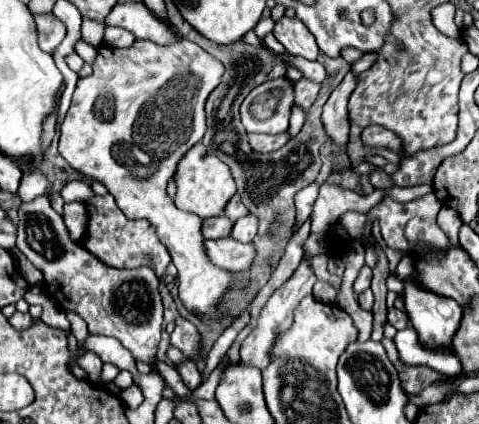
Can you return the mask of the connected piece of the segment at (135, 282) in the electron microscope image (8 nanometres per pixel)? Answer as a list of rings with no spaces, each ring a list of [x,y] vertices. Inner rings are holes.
[[[48,197],[22,203],[18,217],[16,247],[42,271],[46,289],[62,309],[76,311],[88,323],[90,333],[116,337],[136,361],[148,363],[156,371],[156,351],[162,331],[162,295],[156,273],[150,267],[114,269],[100,263],[100,259],[70,239],[62,217],[52,209]]]

